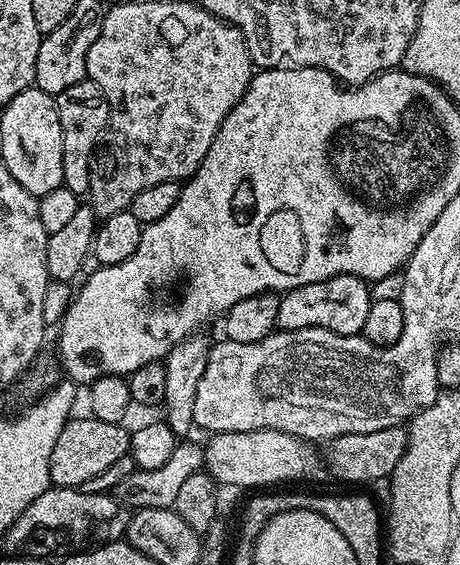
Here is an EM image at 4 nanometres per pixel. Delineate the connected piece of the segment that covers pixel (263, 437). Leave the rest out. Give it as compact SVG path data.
M250 430L249 432L217 432L207 437L208 444L203 445L204 468L217 485L229 484L232 488L252 488L248 490L268 490L273 486L288 486L291 480L308 480L319 468L322 468L322 456L315 452L313 445L294 434L278 430Z

